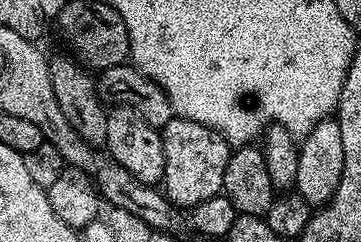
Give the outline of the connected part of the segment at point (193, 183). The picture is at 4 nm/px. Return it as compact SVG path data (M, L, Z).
M172 119L160 129L165 155L165 178L163 192L170 203L181 210L192 210L207 198L222 195L225 183L223 174L227 170L231 145L218 132L199 122Z

